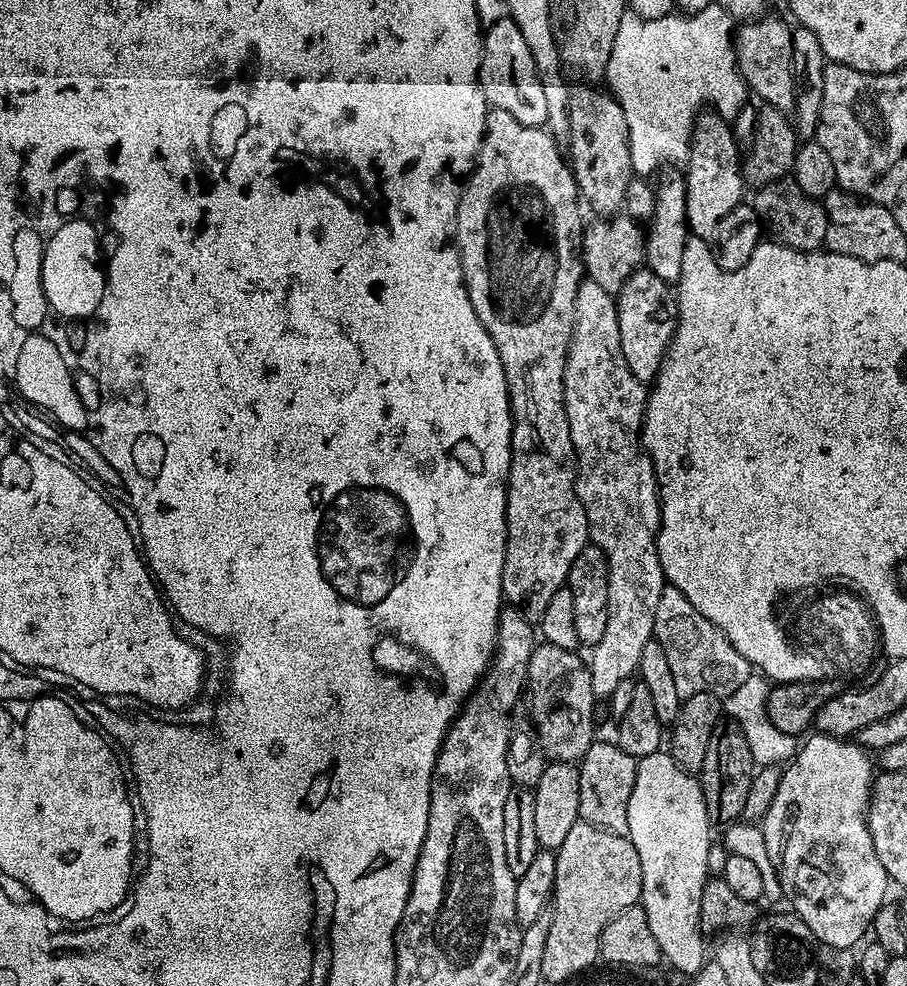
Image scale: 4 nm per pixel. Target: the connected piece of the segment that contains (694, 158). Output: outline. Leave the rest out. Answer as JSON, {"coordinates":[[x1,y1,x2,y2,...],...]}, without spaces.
{"coordinates":[[715,110,701,111,696,118,696,124,692,127,692,144,688,147,686,169,683,173,686,186,686,218,688,219,689,233,695,239,705,242,711,241,716,235,716,229,720,227,722,218,730,214,745,199,744,173,742,171,742,148,732,130,729,121,719,116]]}

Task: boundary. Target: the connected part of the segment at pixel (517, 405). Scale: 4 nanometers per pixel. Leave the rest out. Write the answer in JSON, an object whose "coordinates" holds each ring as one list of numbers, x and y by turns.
{"coordinates":[[489,107,484,141,480,144,480,152,474,161,474,167,463,185,458,214,456,215,456,246,460,250,464,285,470,294,470,306,474,306,474,314,478,314,478,322,486,326,486,334,494,342,498,350,498,358,502,358,502,370,506,374,508,401,512,407,512,461,508,471,508,493,506,494,506,554,502,566,502,590,504,600,513,608,517,608,524,617,533,622,539,622,546,612,546,605,558,590,568,583,570,565,578,553,590,543,588,538,588,523,586,510,576,493,576,451,570,438,570,422,564,409,564,367,568,357,568,347,572,341,574,330,574,298,578,298,578,286,585,275,584,261,580,250,582,239,582,223,580,224,581,201,578,199,576,179,572,177,572,169,561,145,543,127,522,126,518,118,506,114,506,110]]}

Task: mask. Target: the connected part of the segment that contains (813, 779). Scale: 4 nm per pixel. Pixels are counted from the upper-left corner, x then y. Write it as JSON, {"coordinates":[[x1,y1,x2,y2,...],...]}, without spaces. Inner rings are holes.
{"coordinates":[[812,734,799,745,791,760,792,765,780,773,778,794,774,794,774,802,770,802,770,810,766,810,762,821,766,851,770,853,770,862,774,862,782,882,783,899,792,903,789,904,791,911,806,922,813,937,820,944,855,949,864,931,867,933,871,929,878,907,878,865,868,829,873,757,851,739]]}

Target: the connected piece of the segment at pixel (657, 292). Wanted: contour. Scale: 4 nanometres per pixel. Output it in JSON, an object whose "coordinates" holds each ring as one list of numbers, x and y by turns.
{"coordinates":[[642,266,630,274,630,278,626,278,622,290,616,296,616,309,618,334,622,338,622,358,626,358,626,366,630,366,630,374,634,374,634,378,638,378,645,386,651,385,664,361,668,343,676,332,678,306,673,289,662,282,658,274]]}

